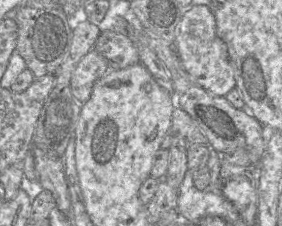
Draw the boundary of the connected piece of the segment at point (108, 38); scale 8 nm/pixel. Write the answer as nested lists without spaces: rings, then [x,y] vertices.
[[[100,32],[93,49],[106,59],[110,69],[124,69],[140,63],[135,44],[123,34]]]

